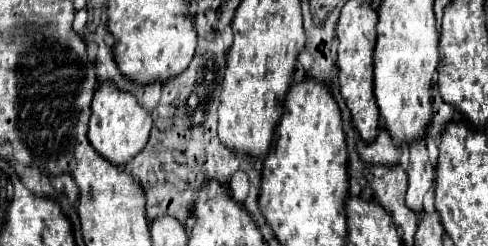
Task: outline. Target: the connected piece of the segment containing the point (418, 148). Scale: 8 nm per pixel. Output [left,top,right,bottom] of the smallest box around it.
[406,139,434,213]

